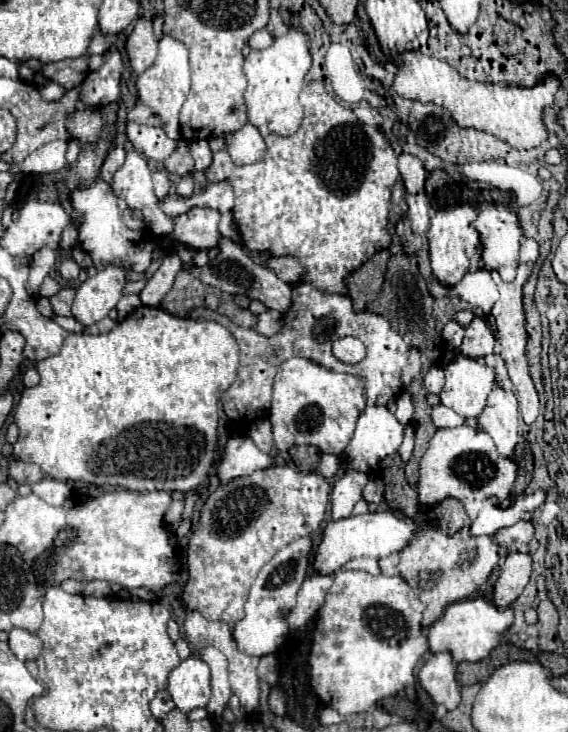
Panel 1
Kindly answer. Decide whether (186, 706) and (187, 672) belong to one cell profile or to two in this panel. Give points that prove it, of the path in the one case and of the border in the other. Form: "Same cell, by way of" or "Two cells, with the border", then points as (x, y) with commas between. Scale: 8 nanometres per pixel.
Same cell, by way of (190, 697)

